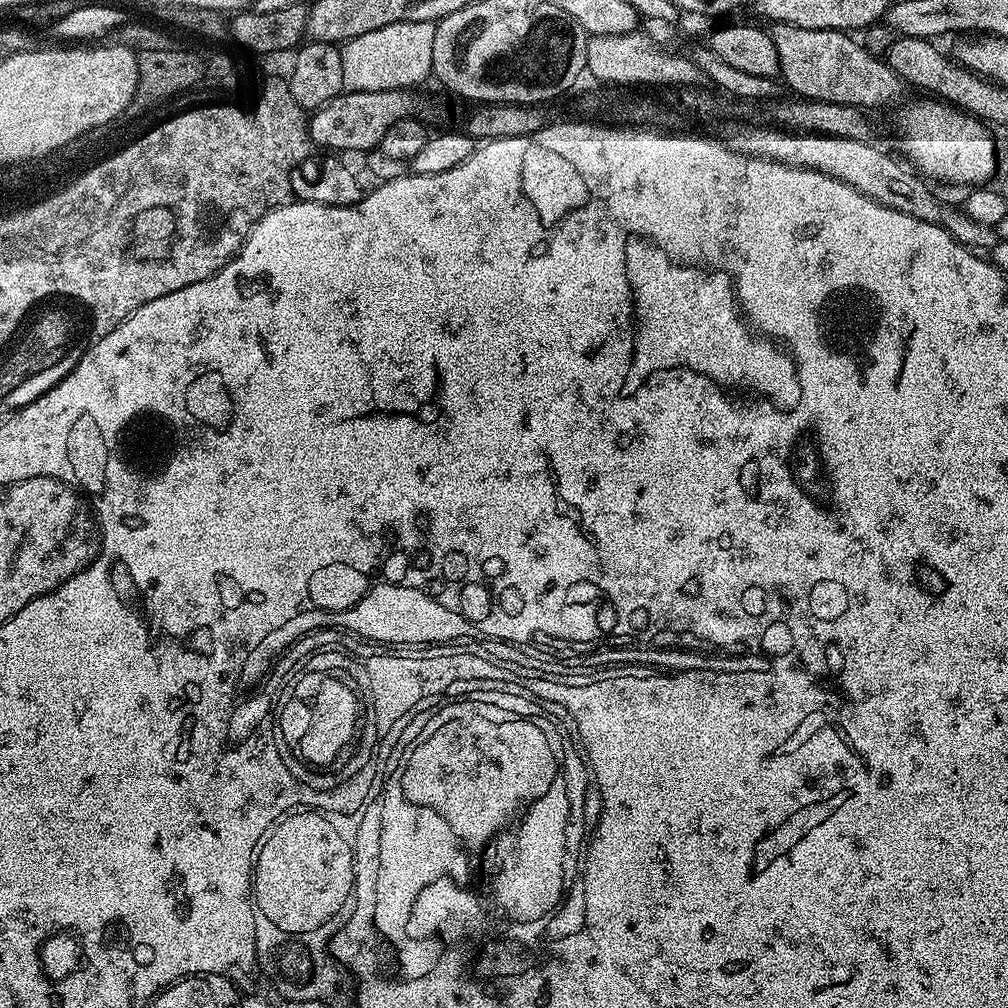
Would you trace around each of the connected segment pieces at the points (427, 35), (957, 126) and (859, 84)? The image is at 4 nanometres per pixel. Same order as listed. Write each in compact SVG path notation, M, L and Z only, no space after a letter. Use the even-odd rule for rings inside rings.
M394 22L390 26L382 26L382 30L370 30L370 34L362 34L358 38L348 40L340 48L342 54L342 82L345 89L349 92L377 92L378 90L394 90L399 88L401 90L412 90L420 84L424 79L429 79L432 76L432 55L434 54L434 30L436 24L430 22Z
M935 98L920 99L924 100L901 103L895 109L896 132L900 135L900 148L905 156L903 159L929 181L941 180L944 184L967 186L987 185L988 179L996 172L996 144L991 134L984 129L987 127L976 117L951 104Z
M772 24L770 35L780 63L779 79L784 79L792 91L789 93L797 97L831 104L854 104L861 110L869 110L883 104L895 105L906 91L888 63L879 56L871 56L847 32L802 30L785 24Z

